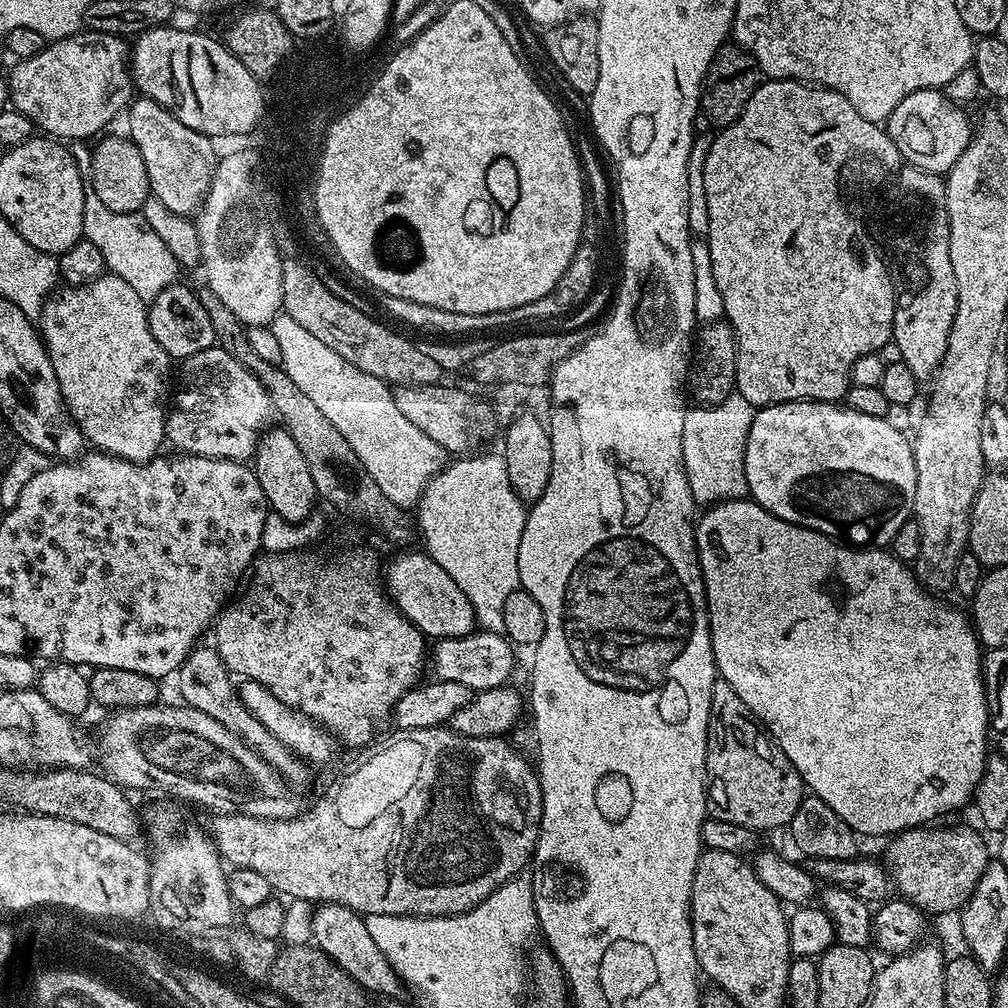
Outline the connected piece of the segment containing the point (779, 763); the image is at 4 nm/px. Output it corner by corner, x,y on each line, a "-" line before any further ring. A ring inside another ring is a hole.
719,678
714,682
714,690
708,694
706,770
711,815
726,822
738,822
738,826
763,830
763,828
780,828
783,824
784,827
791,825
794,814
806,795
804,779
798,774
798,770
794,770
790,758
782,754
776,741
764,731
760,721
746,706
746,702
742,702
742,698
734,694
734,686

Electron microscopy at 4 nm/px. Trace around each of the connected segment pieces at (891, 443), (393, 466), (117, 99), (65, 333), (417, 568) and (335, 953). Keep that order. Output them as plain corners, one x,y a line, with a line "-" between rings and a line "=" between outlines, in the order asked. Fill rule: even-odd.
795,400
785,404
763,405
757,411
756,417
753,418
750,434
746,438
744,465
746,466
748,496
757,504
762,505
767,512
791,524
821,532
824,536
839,538
849,546
891,545
894,534
898,534
898,530
914,516
912,507
914,506
914,486
916,485
916,463
912,453
912,440
905,433
894,430
894,426
890,426
890,422
886,422
884,418
870,418
870,414
858,414
858,410
841,406
836,402
=
279,314
273,318
270,327
274,339
278,341
278,346
282,346
279,367
283,368
286,374
290,374
290,382
294,382
294,386
298,386
298,390
302,390
306,398
310,398
310,402
314,402
314,406
318,406
318,410
326,414
334,430
338,430
338,434
342,434
342,438
350,442
354,454
358,454
358,462
362,462
370,478
378,482
378,490
382,490
382,494
386,494
390,502
405,510
411,509
411,504
412,507
419,505
420,495
424,493
426,486
436,477
441,468
445,467
444,449
438,446
438,442
434,442
434,438
422,434
422,430
418,430
418,426
414,426
414,422
410,422
410,418
406,418
402,410
398,410
393,389
384,381
346,362
342,354
330,350
326,342
321,342
319,338
314,338
314,334
310,334
310,330
298,326
294,318
=
81,30
74,36
45,43
44,49
34,54
34,58
26,58
13,65
12,72
7,73
11,107
26,114
41,133
61,142
84,140
87,136
99,137
108,124
108,115
111,112
123,113
134,96
130,44
122,36
=
105,274
97,280
93,280
90,284
64,286
53,292
44,304
44,310
41,312
38,321
38,328
42,333
42,339
45,348
48,350
50,362
54,366
54,374
58,378
58,386
64,399
64,407
67,408
69,416
75,420
76,425
80,428
80,433
84,435
85,441
93,449
109,452
111,456
120,456
123,460
129,460
135,464
144,464
157,455
161,451
160,443
165,443
166,440
164,395
168,392
168,364
170,364
170,357
151,333
145,300
138,298
138,294
134,294
132,287
126,282
122,282
122,278
=
412,550
401,551
404,553
397,560
386,564
386,591
389,600
426,638
438,641
468,636
477,627
470,598
462,594
458,582
454,582
454,578
450,578
450,574
446,574
446,570
442,570
442,566
438,566
438,562
434,562
427,551
408,551
=
320,904
312,916
312,940
315,947
321,948
332,961
350,978
354,978
369,994
381,992
381,997
396,998
401,995
402,981
398,973
386,962
382,950
374,943
374,938
366,930
366,922
360,913
341,904

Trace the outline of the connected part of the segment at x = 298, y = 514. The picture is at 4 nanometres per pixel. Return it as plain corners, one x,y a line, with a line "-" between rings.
278,426
274,432
267,431
261,435
259,443
256,444
256,454
254,457
254,471
258,482
262,486
262,494
268,502
268,507
275,515
280,516
293,524
302,522
313,513
315,504
318,504
314,478
310,478
310,466
306,466
306,458
302,458
302,450
298,450
298,442
288,433
288,429

